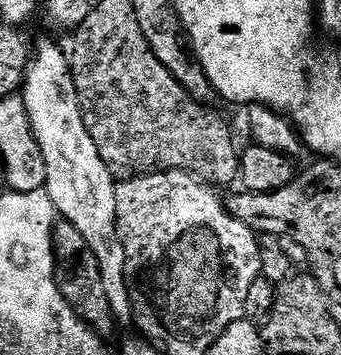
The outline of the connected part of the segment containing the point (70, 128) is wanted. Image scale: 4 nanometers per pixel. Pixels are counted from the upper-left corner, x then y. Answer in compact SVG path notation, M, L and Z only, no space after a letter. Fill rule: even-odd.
M42 42L33 47L26 75L22 79L20 97L44 156L46 195L52 200L55 211L65 221L76 224L84 240L88 240L88 248L96 252L100 276L104 276L108 304L115 319L129 319L130 297L124 272L124 244L116 224L116 178L100 152L96 152L96 144L92 144L88 128L84 128L84 116L80 112L70 60L59 43L57 46L54 42Z

